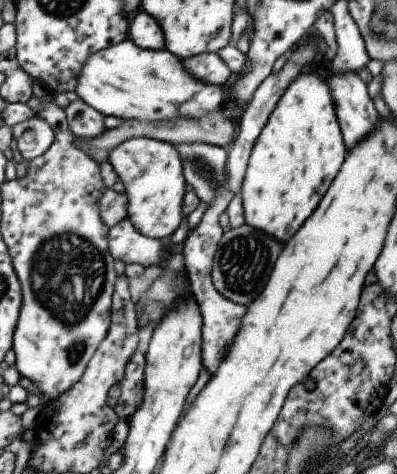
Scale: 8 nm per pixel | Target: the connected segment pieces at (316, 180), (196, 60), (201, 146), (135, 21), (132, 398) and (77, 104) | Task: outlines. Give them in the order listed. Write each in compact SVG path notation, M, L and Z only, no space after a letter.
M302 72L283 92L254 143L240 190L246 225L273 236L282 244L294 236L319 205L344 162L346 148L338 126L334 101L325 76L321 72Z
M202 53L181 61L191 75L209 85L226 86L235 77L218 53Z
M178 143L174 145L181 156L186 182L208 206L217 197L217 190L227 182L225 148L208 143Z
M139 10L130 18L128 38L143 49L162 50L165 48L161 26L146 11Z
M136 351L126 365L125 372L120 380L121 394L117 397L114 410L119 418L129 420L140 408L145 395L145 354Z
M82 99L70 103L65 108L65 115L70 130L79 138L93 139L107 129L104 125L105 116Z

